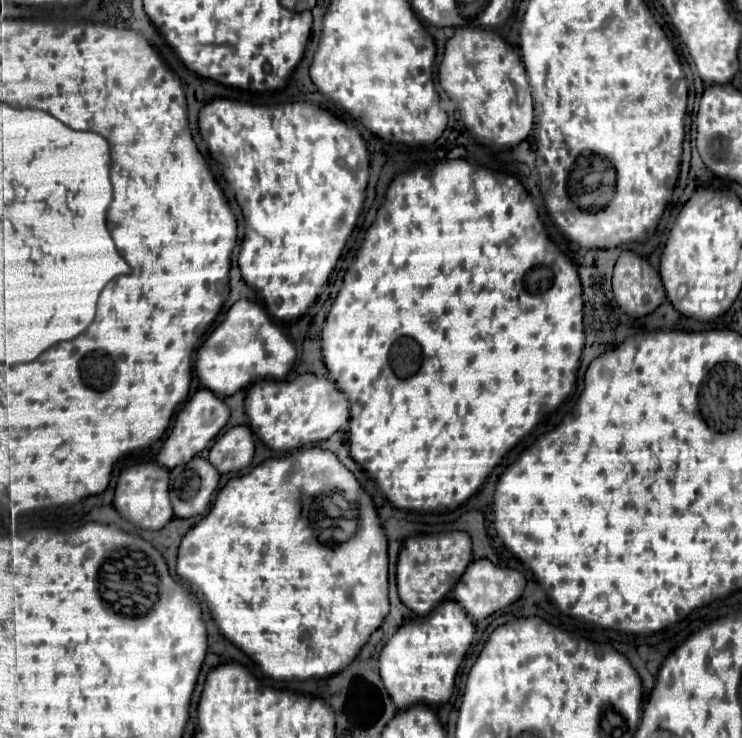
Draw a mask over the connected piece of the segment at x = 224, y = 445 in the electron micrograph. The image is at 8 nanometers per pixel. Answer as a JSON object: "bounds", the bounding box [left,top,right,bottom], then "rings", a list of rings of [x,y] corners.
{"bounds":[209,425,253,475],"rings":[[[239,425],[221,435],[209,451],[209,463],[223,475],[241,471],[253,461],[253,433],[247,425]]]}

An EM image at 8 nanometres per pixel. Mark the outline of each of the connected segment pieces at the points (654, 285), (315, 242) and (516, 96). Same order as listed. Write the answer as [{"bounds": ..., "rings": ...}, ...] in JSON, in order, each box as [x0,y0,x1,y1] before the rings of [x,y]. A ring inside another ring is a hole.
[{"bounds":[613,251,665,317],"rings":[[[623,251],[613,273],[613,295],[627,315],[645,317],[663,303],[665,289],[657,269],[633,251]]]},{"bounds":[199,99,369,323],"rings":[[[213,99],[211,103],[207,103],[201,113],[199,113],[199,133],[203,135],[203,139],[207,141],[207,147],[211,151],[211,155],[221,163],[223,167],[223,177],[229,183],[229,187],[235,193],[235,199],[243,211],[245,217],[245,237],[241,243],[241,253],[239,253],[239,269],[241,275],[245,279],[245,283],[249,283],[251,287],[257,289],[267,313],[279,321],[279,323],[295,323],[297,319],[301,319],[307,309],[311,307],[311,303],[317,299],[321,287],[327,283],[331,271],[337,265],[337,259],[341,257],[341,251],[347,243],[347,237],[351,235],[357,217],[361,213],[361,207],[365,203],[365,191],[367,191],[367,181],[369,181],[369,153],[367,153],[367,145],[363,141],[363,137],[359,135],[359,131],[355,127],[347,127],[341,119],[337,119],[335,115],[331,115],[329,111],[305,103],[305,101],[297,101],[297,103],[287,103],[287,105],[249,105],[249,103],[241,103],[241,101],[231,101],[231,99]]]},{"bounds":[439,29,533,151],"rings":[[[455,29],[455,35],[445,45],[445,55],[439,67],[439,85],[457,103],[467,131],[477,143],[493,147],[495,151],[513,149],[525,141],[533,129],[533,101],[527,85],[527,73],[519,53],[507,45],[497,33],[489,29]]]}]

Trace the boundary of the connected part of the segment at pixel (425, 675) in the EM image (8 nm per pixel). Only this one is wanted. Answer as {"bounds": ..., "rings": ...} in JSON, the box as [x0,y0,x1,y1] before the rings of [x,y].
{"bounds":[379,601,475,711],"rings":[[[455,601],[441,603],[433,613],[423,619],[405,623],[381,649],[379,673],[381,681],[399,711],[411,709],[409,705],[443,705],[453,695],[457,669],[473,643],[475,625],[463,607]]]}

